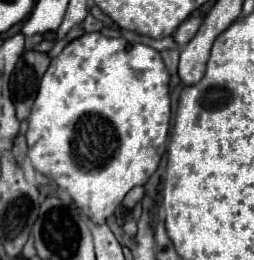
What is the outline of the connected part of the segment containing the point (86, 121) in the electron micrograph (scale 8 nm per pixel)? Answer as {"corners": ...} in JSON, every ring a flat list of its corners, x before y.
{"corners":[[99,32,83,34,51,60,41,80,27,130,31,164,67,192,91,222,105,224,125,194,135,186,145,186,157,170,169,134,169,104,169,72,157,50,127,44,125,38,105,38]]}

